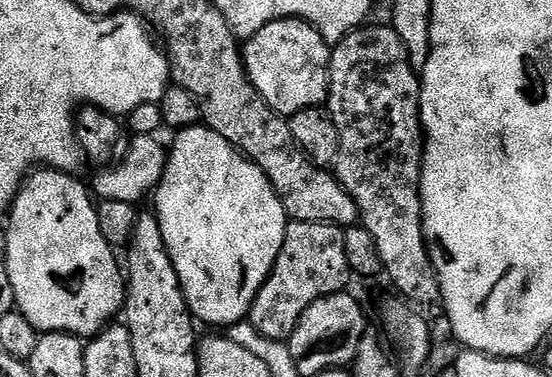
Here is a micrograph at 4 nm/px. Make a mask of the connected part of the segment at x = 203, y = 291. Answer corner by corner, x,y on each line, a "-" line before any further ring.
204,126
183,128
174,136
177,137
173,140
173,148
171,144
171,147
168,149
165,173
161,179
161,183
155,189
155,197
157,196
155,215
159,226
163,230
163,242
167,246
167,254
175,266
175,274
179,278
185,300
189,303
189,310
193,313
194,317
200,323
202,320
205,324
223,324
223,326
237,324
248,317
251,306
259,294
259,290
265,285
266,278
273,272
273,267
277,265
279,250
283,250
283,238
285,237
287,227
285,208
277,196
277,191
273,189
272,182
263,174
263,170
259,170
259,166
252,164
247,157
241,155
237,149
232,148
223,137
215,134
215,130

